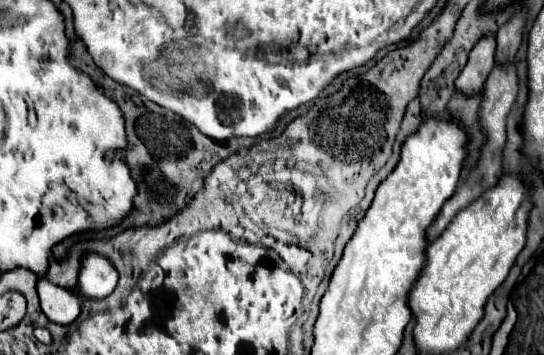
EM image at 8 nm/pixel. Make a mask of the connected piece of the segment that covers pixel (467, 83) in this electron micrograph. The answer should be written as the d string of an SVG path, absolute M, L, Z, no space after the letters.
M487 33L471 49L469 61L455 81L457 89L463 91L465 95L481 91L493 65L495 65L495 35Z

